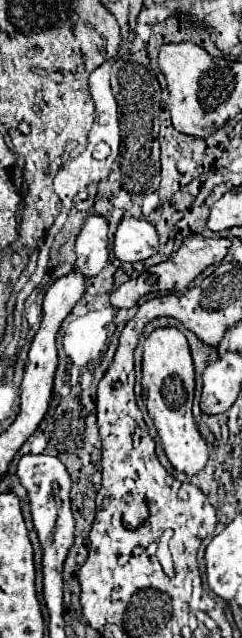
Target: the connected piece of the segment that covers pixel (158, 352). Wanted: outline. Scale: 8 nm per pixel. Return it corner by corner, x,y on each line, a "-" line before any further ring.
175,326
155,328
143,344
143,402
159,432
165,454
175,470
189,476
197,474
209,458
205,440
201,438
193,414
191,402
195,392
195,368
189,352
187,338

